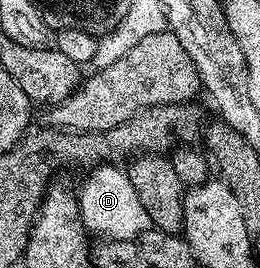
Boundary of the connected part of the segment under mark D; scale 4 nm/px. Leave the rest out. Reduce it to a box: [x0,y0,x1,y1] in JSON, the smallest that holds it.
[78,162,152,240]

